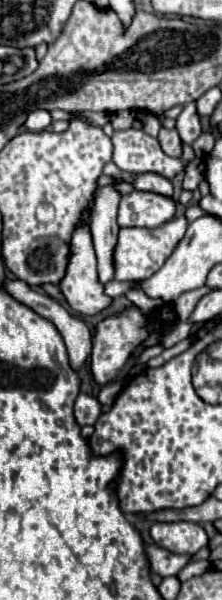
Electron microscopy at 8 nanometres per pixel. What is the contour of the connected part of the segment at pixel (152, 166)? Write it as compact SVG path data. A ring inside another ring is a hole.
M142 130L116 131L111 137L113 143L112 160L120 170L130 174L156 172L166 178L174 178L184 170L180 158L166 156L156 138Z

